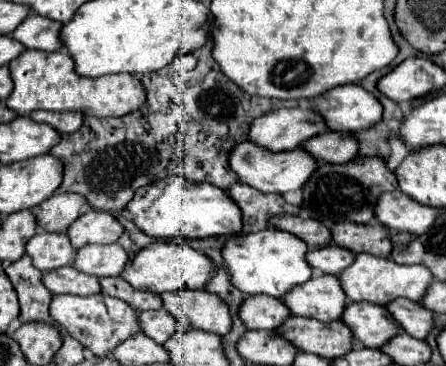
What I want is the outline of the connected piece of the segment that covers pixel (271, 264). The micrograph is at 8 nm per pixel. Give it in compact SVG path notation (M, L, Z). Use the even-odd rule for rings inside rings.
M264 229L252 235L232 235L224 241L222 259L230 273L230 283L248 295L270 295L282 299L294 285L306 283L312 277L312 269L306 263L306 243L278 229Z

